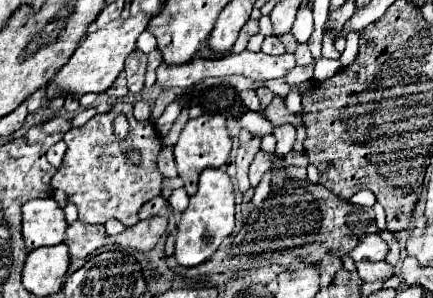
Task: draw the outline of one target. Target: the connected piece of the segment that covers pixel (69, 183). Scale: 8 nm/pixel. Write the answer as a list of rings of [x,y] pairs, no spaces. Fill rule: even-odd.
[[[118,102],[114,110],[108,114],[96,114],[80,128],[72,128],[64,134],[64,142],[68,144],[62,166],[52,178],[54,190],[64,190],[68,200],[78,206],[78,214],[82,222],[88,224],[106,224],[110,218],[122,222],[124,226],[134,226],[138,222],[138,210],[144,202],[162,192],[162,174],[156,168],[156,158],[162,148],[162,140],[152,122],[138,122],[132,116],[132,104]],[[124,114],[128,118],[128,134],[120,140],[114,134],[114,120]],[[134,148],[142,154],[140,164],[132,164],[126,158],[126,150]]]

